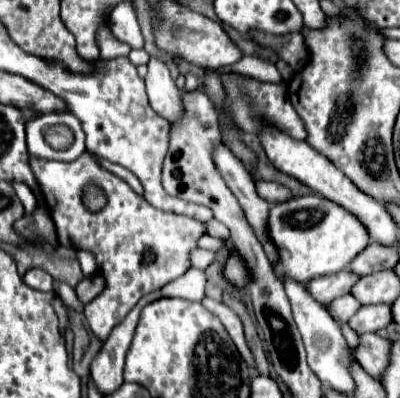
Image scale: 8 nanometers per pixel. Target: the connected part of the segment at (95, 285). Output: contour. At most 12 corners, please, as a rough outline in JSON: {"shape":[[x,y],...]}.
{"shape":[[100,275],[82,279],[76,295],[82,303],[90,303],[104,287]]}

